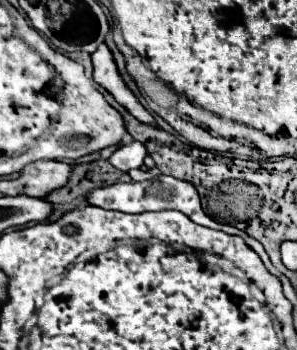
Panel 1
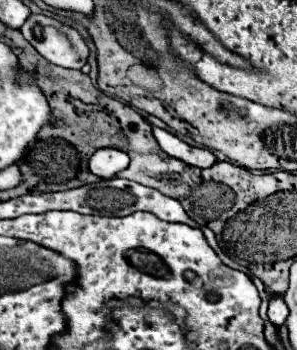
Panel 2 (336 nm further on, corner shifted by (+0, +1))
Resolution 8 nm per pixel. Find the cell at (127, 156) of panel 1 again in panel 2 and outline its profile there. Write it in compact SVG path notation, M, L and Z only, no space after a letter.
M98 149L92 157L90 157L90 171L102 179L112 179L118 171L126 169L130 163L128 153L118 151L118 149Z

